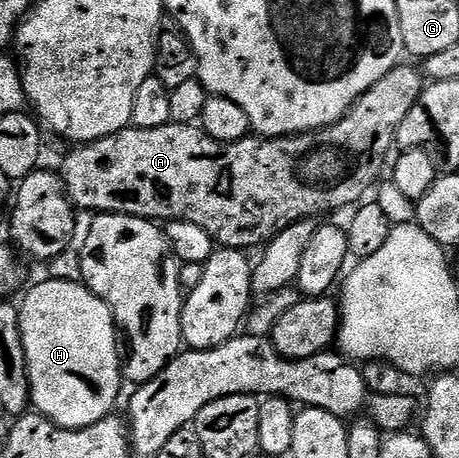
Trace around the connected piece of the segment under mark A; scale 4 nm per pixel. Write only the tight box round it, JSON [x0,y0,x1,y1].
[63,64,425,251]

